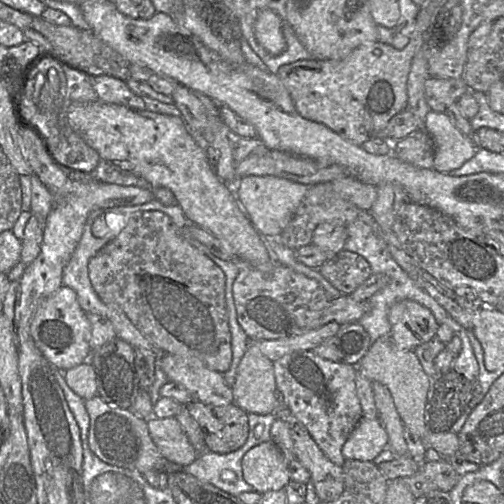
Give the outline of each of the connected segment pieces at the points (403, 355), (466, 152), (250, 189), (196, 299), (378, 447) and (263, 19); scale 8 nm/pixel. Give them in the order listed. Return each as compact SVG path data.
M389 336L379 338L372 343L366 355L361 359L357 370L370 381L377 381L389 389L404 426L415 434L426 445L426 448L434 449L442 457L450 457L459 452L457 434L450 431L434 433L426 425L430 377L424 372L413 351L398 350Z
M430 111L424 122L424 130L434 143L433 169L437 172L448 174L460 168L476 154L476 143L464 135L445 112Z
M245 176L238 181L237 197L261 235L279 237L292 219L309 186L276 176Z
M164 213L134 214L120 234L90 259L91 284L105 304L116 303L133 325L161 353L199 358L209 369L224 374L232 362L231 334L225 300L225 274L192 246Z
M362 417L342 447L345 460L373 462L388 447L388 434L379 421Z
M268 8L258 12L254 23L254 33L258 43L273 55L282 53L286 48L283 24L282 18Z

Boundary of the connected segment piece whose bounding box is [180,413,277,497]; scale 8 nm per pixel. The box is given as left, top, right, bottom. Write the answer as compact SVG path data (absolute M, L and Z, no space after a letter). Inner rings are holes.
M248 413L249 434L247 441L242 447L227 454L218 454L209 450L204 450L202 452L199 452L199 455L191 464L184 468L181 468L180 470L183 470L195 476L201 481L210 483L235 497L238 497L239 494L244 492L254 491L252 486L249 485L243 478L242 458L245 453L254 446L263 442L271 441L271 426L272 423L276 420L276 418L277 417L275 413L265 415ZM259 424L264 426L264 430L260 437L255 437L254 430Z

